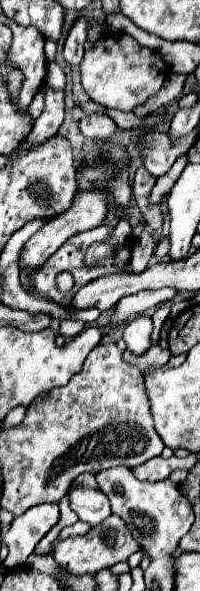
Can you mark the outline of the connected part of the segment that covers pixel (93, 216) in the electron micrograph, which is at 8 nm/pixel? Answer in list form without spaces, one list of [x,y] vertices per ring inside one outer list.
[[[92,189],[92,191],[78,191],[72,207],[68,213],[62,213],[58,215],[56,219],[50,219],[40,231],[36,231],[36,235],[22,247],[20,251],[20,259],[18,259],[18,267],[22,269],[36,269],[40,263],[44,263],[44,259],[48,259],[50,255],[54,255],[58,251],[58,247],[72,235],[76,233],[82,233],[82,231],[88,231],[88,229],[94,229],[102,223],[102,219],[106,217],[106,193],[100,193],[98,189]]]

